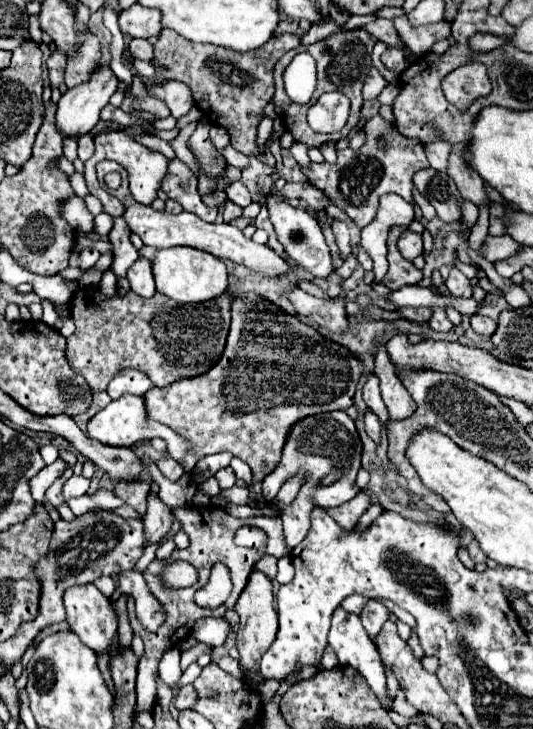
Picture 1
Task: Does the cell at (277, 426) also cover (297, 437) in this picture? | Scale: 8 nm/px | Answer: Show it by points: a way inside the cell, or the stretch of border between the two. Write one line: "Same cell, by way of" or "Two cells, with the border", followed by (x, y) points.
Two cells, with the border (274, 470), (275, 465), (279, 462), (279, 457), (281, 457), (285, 439), (291, 425), (294, 425), (295, 421), (302, 420), (306, 416), (329, 413)

